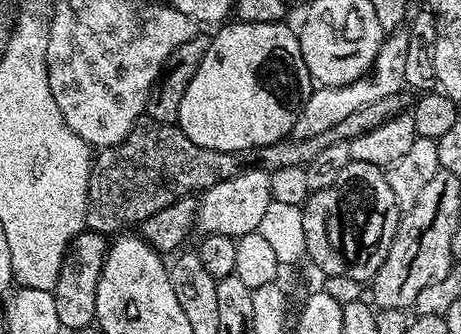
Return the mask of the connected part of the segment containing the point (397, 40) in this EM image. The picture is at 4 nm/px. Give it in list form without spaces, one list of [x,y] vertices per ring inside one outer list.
[[[388,32],[366,76],[345,86],[312,88],[299,112],[299,118],[293,130],[294,139],[310,139],[313,135],[323,134],[329,127],[336,126],[341,119],[347,118],[353,111],[360,110],[361,107],[366,107],[369,103],[374,103],[387,95],[402,94],[405,89],[405,54],[408,48],[409,39],[406,32]]]

